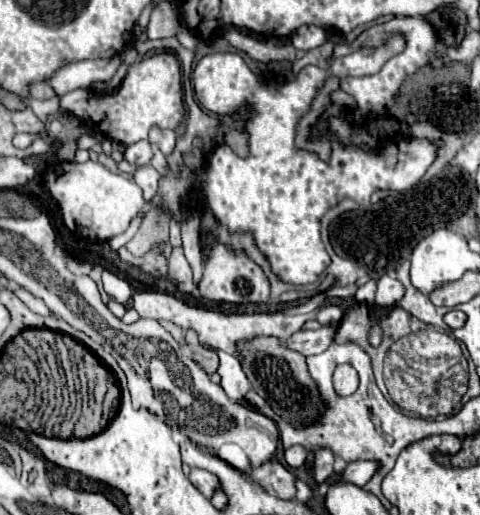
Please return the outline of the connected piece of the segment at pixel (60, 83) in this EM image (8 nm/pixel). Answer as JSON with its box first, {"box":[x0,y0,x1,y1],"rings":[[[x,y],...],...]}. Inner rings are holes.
{"box":[48,56,120,96],"rings":[[[120,56],[66,64],[48,80],[48,84],[56,90],[58,96],[62,96],[76,88],[88,88],[94,82],[108,82],[118,70],[118,66],[120,66]]]}

